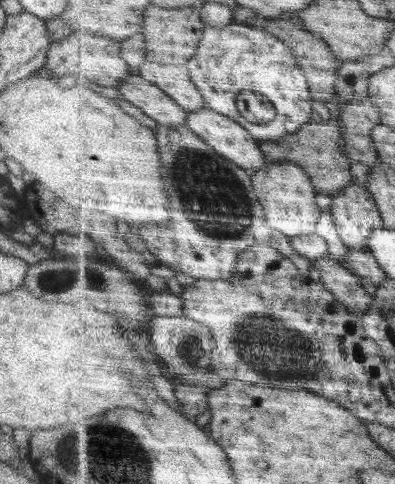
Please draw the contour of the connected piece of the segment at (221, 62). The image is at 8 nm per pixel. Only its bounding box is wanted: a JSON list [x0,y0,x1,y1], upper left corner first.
[187,22,315,141]

